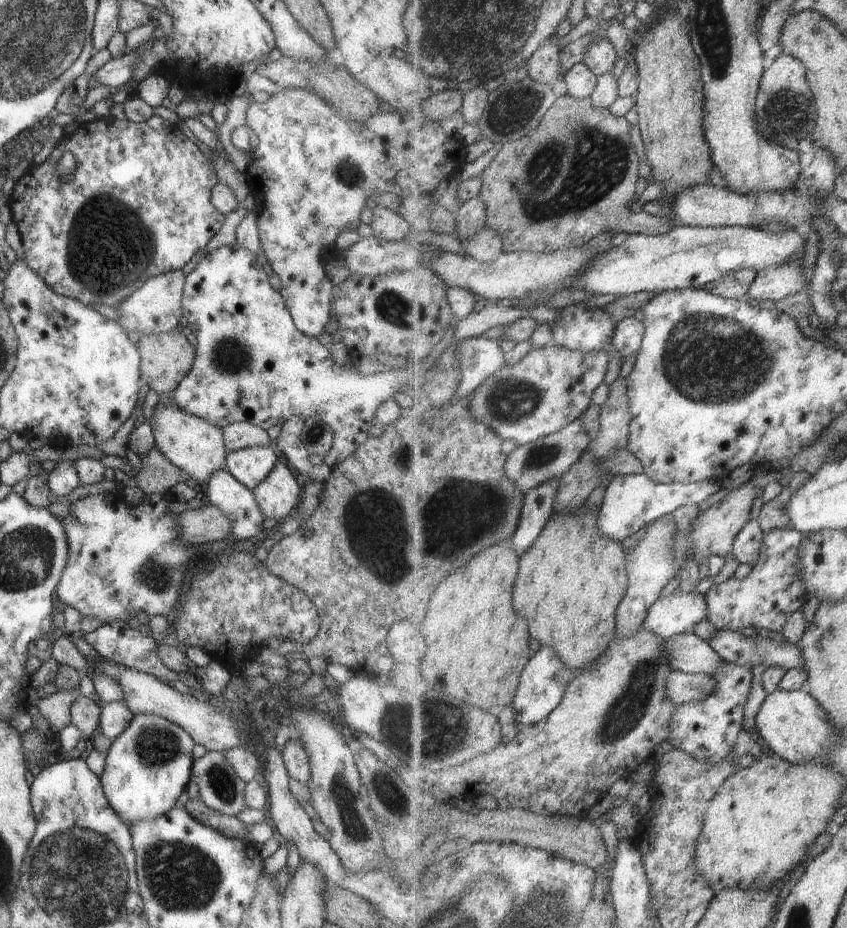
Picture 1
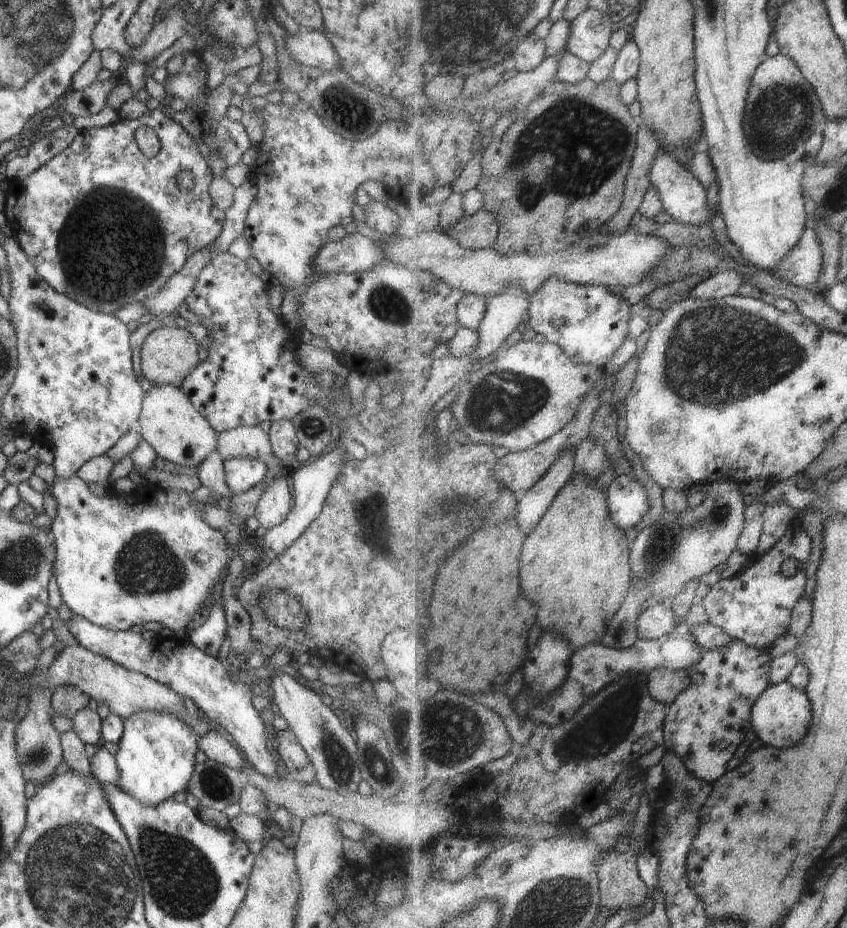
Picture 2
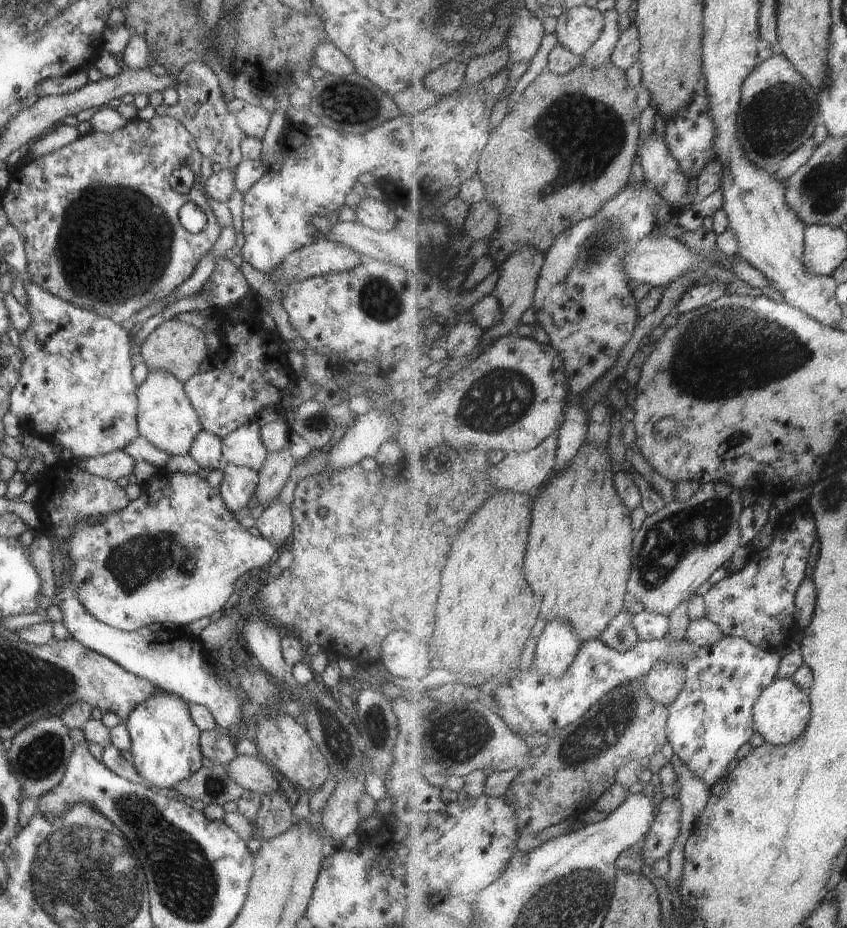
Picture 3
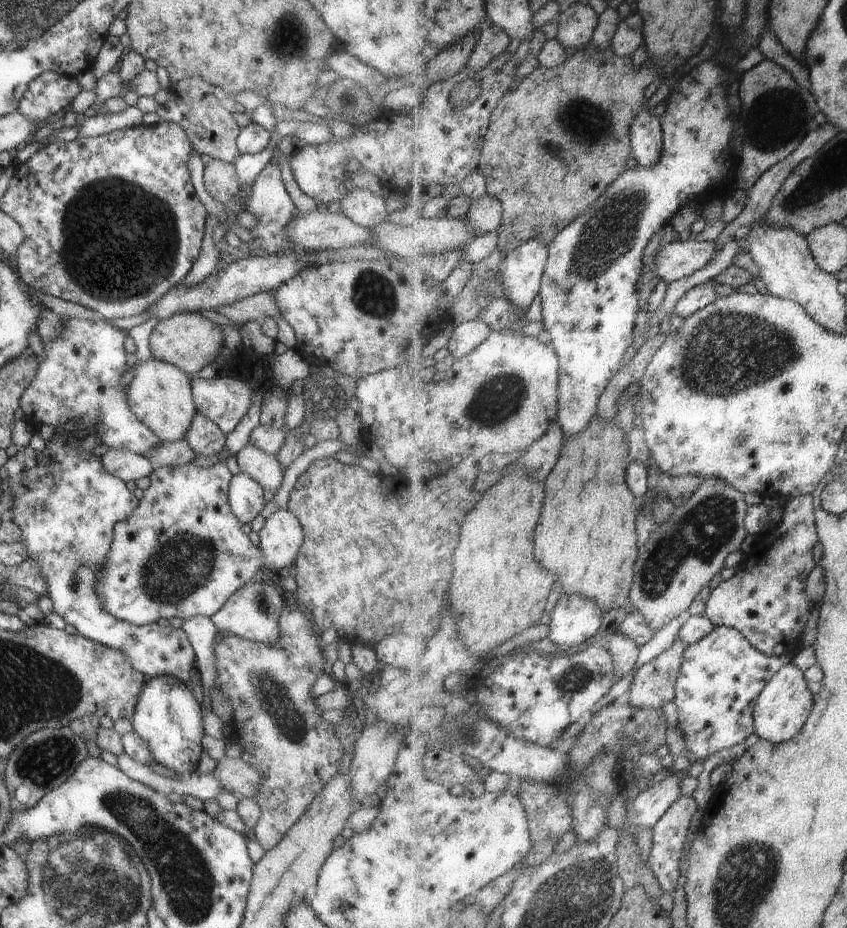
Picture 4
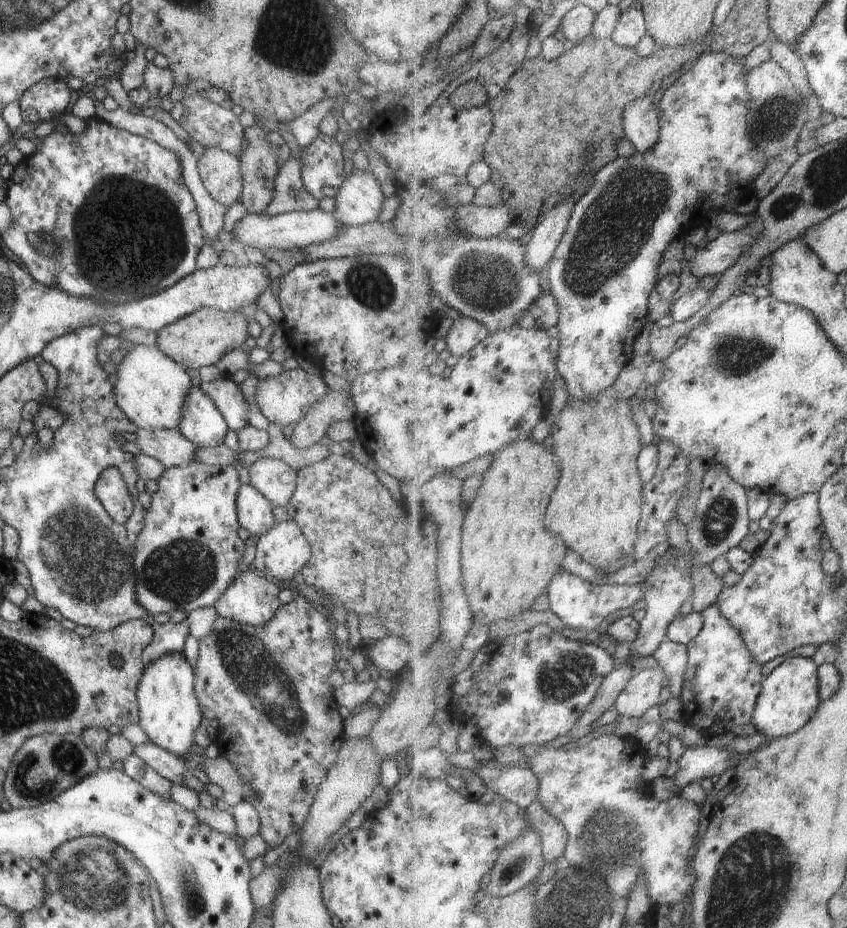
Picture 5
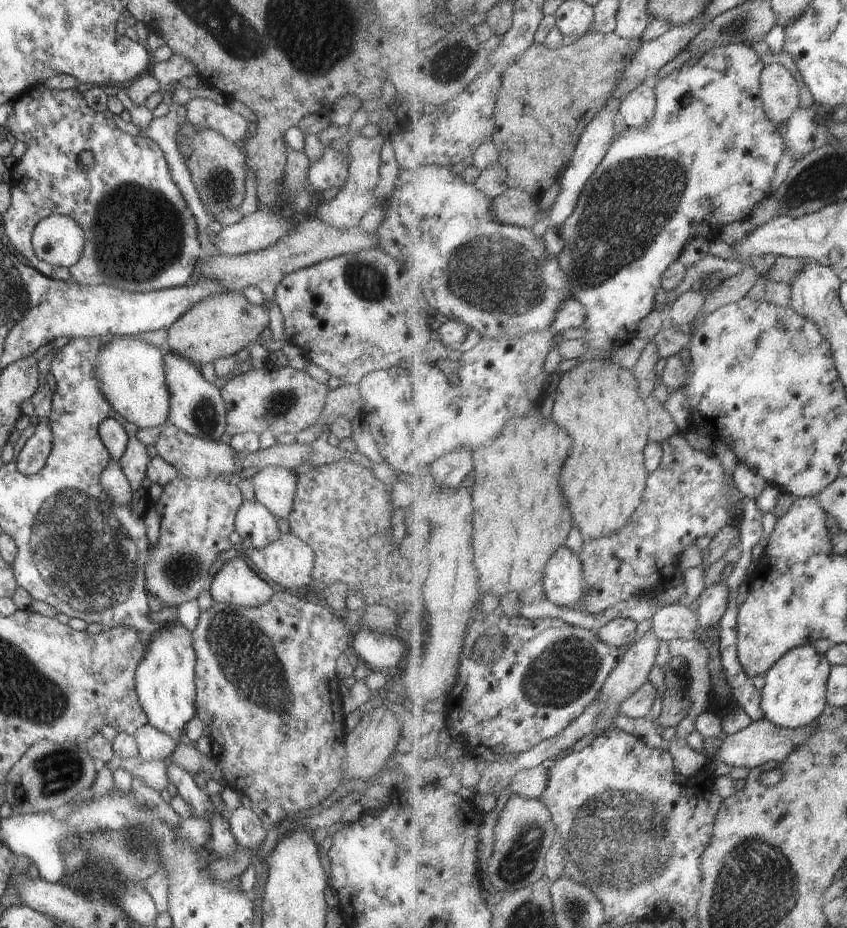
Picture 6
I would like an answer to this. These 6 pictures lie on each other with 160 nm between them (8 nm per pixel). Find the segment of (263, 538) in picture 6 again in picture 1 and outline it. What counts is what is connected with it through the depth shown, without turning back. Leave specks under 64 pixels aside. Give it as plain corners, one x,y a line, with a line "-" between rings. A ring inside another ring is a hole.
268,446
245,447
227,452
223,468
252,491
273,468
275,458
275,452

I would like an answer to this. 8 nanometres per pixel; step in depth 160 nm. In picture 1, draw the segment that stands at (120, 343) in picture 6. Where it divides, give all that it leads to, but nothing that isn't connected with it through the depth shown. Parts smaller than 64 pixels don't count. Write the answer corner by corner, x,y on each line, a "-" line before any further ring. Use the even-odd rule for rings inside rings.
161,396
152,408
151,417
147,419
151,425
154,444
172,465
185,471
203,486
208,476
219,467
223,467
225,450
222,429
198,416
174,407
167,396

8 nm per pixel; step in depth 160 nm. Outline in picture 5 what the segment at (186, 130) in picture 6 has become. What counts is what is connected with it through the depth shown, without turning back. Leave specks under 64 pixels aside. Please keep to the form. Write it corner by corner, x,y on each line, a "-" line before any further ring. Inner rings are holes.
208,146
197,156
196,169
204,189
219,204
229,207
242,193
240,159
218,146

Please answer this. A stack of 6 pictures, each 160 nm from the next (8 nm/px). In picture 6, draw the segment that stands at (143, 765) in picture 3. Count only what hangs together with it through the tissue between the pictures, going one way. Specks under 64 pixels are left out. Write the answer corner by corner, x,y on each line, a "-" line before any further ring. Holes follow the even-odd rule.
175,620
169,623
163,623
163,624
169,624
168,627
163,627
162,629
159,629
158,631
155,631
149,639
149,642
147,643
147,646
144,650
144,655
142,656
142,659
137,663
137,666
135,667
134,670
134,687
135,687
135,692
137,693
138,696
138,701
139,704
141,705
141,708
143,709
143,712
145,713
145,716
147,717
147,723
150,725
153,725
153,728
156,728
158,731
164,732
166,735
169,735
170,737
173,737
175,740
178,740
179,734
183,732
183,727
186,725
186,722
194,715
195,712
195,705
194,705
194,696
195,696
195,689
194,689
194,664
195,664
195,653
194,653
194,648
192,645
192,633
190,633
179,621

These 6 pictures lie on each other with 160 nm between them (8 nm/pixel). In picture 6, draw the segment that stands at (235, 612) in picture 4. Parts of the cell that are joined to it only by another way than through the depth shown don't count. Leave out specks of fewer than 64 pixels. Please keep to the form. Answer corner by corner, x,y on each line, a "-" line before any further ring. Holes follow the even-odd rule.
238,555
220,566
210,578
208,591
215,603
242,607
259,606
273,594
273,588
253,574

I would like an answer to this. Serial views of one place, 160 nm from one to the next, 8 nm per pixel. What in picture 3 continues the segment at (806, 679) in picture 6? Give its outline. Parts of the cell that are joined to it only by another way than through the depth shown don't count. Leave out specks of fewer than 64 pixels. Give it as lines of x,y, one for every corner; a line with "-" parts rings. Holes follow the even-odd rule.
777,678
763,691
760,699
755,703
753,716
754,728
765,742
783,746
795,742
808,730
809,720
812,719
812,700
793,679

